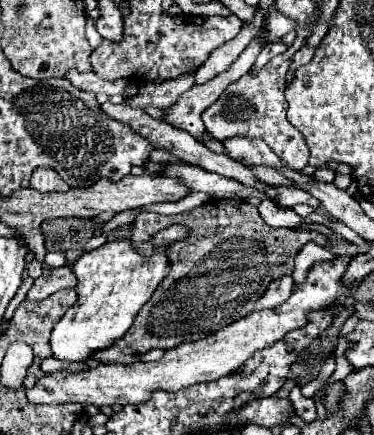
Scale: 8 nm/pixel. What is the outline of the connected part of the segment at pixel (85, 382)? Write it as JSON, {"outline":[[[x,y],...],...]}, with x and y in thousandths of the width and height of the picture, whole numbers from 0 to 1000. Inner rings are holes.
{"outline":[[[939,591],[922,595],[896,595],[885,605],[853,605],[832,618],[821,632],[821,646],[810,655],[789,655],[789,678],[757,706],[741,706],[741,715],[693,715],[693,720],[666,720],[660,729],[607,747],[602,756],[553,770],[548,779],[532,784],[489,784],[484,793],[452,802],[425,830],[414,834],[382,834],[366,830],[356,839],[243,839],[227,853],[147,853],[147,857],[120,857],[110,871],[99,871],[94,890],[72,899],[72,922],[78,926],[217,926],[222,936],[254,931],[377,931],[393,917],[404,917],[409,899],[479,899],[521,880],[553,880],[575,876],[596,862],[612,862],[634,853],[682,807],[725,798],[735,784],[757,779],[762,766],[783,761],[789,752],[810,752],[821,743],[821,724],[832,715],[853,715],[853,706],[880,706],[885,697],[906,692],[917,678],[917,655],[912,655],[912,632],[928,618]]]}

